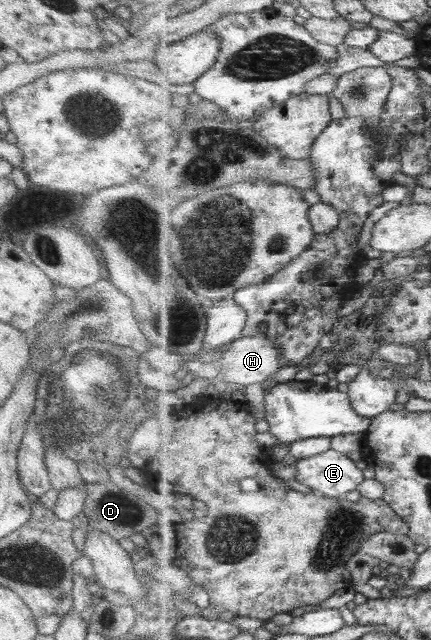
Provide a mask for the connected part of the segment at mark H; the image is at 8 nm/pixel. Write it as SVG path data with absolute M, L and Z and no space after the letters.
M264 335L255 337L241 337L233 342L225 351L215 366L219 369L219 377L232 382L232 387L251 386L257 382L265 382L275 376L284 365L289 364L282 356L282 352L275 346L275 342Z

